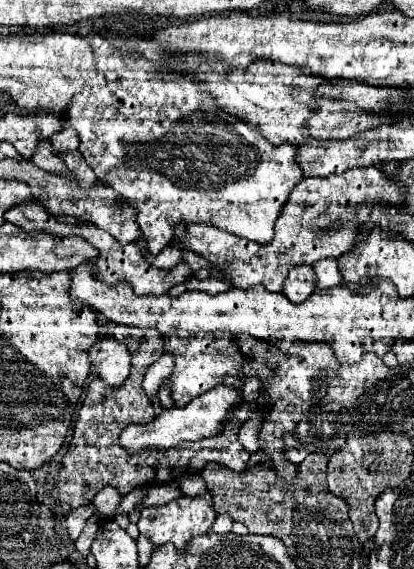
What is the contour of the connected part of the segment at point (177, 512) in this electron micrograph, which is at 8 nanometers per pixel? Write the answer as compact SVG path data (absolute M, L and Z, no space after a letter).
M203 493L199 497L187 497L181 495L173 501L169 501L167 505L161 507L145 507L141 509L141 519L139 519L139 531L141 535L145 535L153 545L165 545L165 543L173 543L179 551L185 549L185 545L189 543L191 537L197 535L205 535L209 531L209 527L213 525L217 513L213 509L213 501L209 493Z

